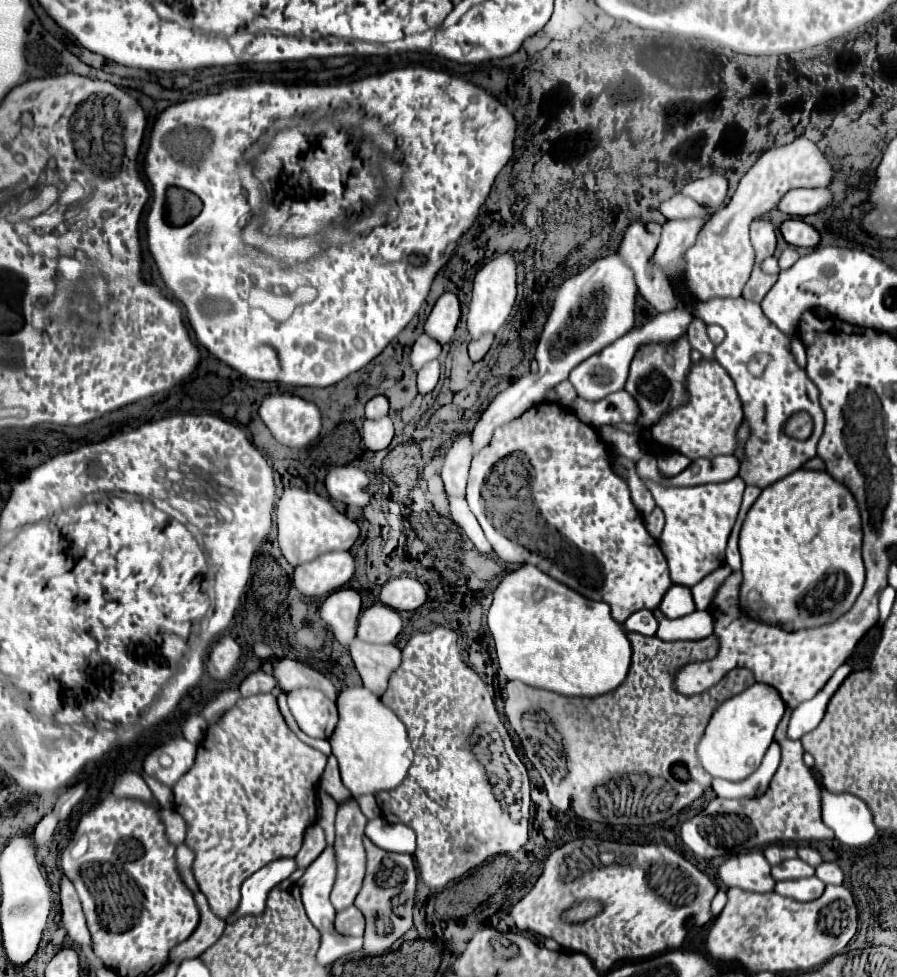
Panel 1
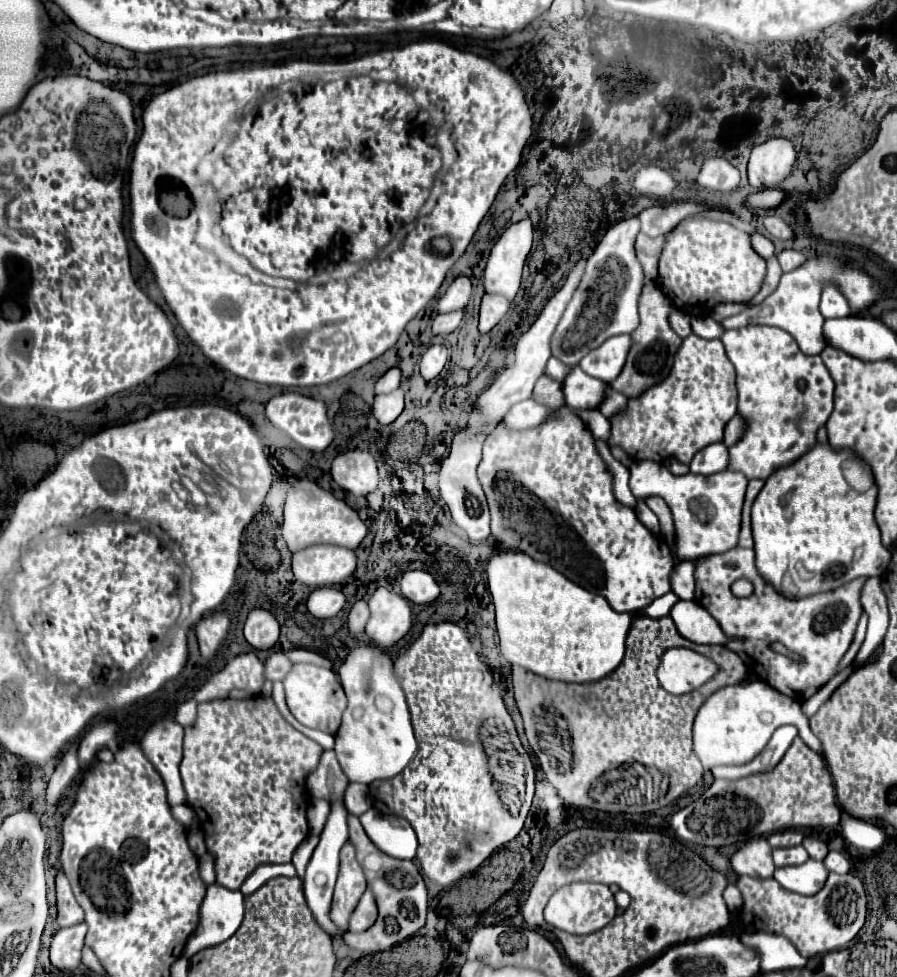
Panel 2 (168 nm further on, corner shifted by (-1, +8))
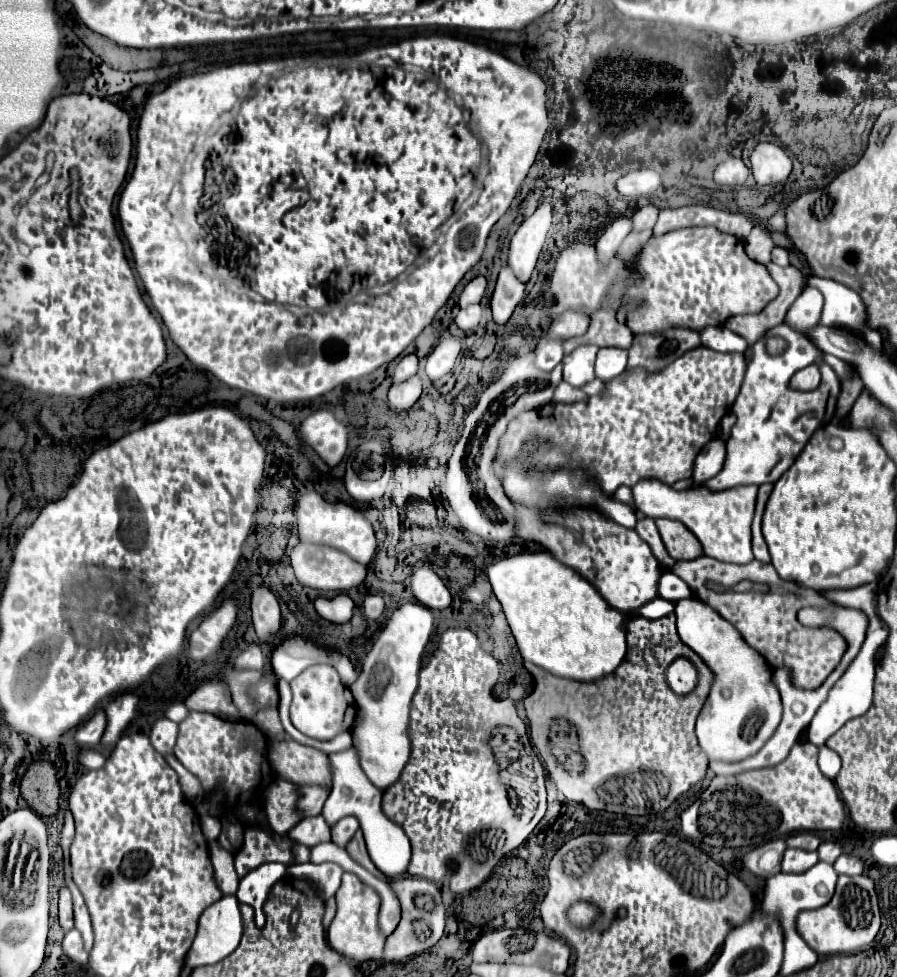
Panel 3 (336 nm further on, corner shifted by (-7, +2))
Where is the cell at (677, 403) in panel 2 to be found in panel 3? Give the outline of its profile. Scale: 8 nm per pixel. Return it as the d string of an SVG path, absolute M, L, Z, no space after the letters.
M706 346L688 350L676 362L666 366L662 372L646 374L642 368L624 372L606 384L606 392L600 398L590 398L588 404L546 404L540 410L522 412L508 426L508 432L500 440L498 452L498 476L502 478L502 468L506 460L520 452L522 442L530 434L538 434L550 442L536 454L536 462L542 468L562 468L562 466L584 466L596 476L604 492L616 492L620 484L634 486L642 478L658 478L664 484L674 484L676 480L690 478L694 472L694 460L708 444L718 436L720 420L732 410L734 400L740 392L742 378L746 372L746 360L738 352L716 352Z

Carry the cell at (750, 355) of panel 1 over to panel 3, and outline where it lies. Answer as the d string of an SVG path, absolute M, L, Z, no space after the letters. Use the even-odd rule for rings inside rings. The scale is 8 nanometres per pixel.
M780 324L770 328L760 340L748 346L748 366L742 382L742 390L732 406L736 414L736 424L732 428L732 436L726 442L726 462L720 474L712 480L704 482L712 490L726 490L738 484L764 484L776 482L798 458L798 454L808 444L810 436L826 426L834 418L836 398L840 392L840 380L834 370L820 360L820 352L798 332ZM766 336L780 336L788 342L788 348L780 356L768 356L766 352ZM808 364L820 364L820 386L812 392L800 392L790 388L790 378L806 368Z

